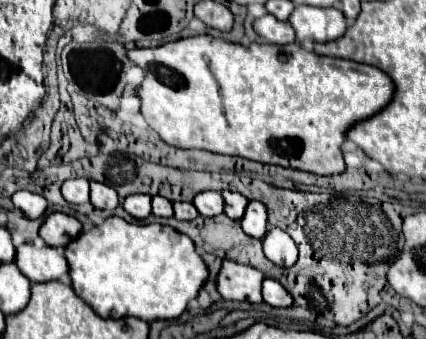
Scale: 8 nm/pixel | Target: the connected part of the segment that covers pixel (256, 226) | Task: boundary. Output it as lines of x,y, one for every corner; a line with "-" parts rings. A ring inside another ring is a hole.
249,201
247,211
241,219
241,227
247,235
263,239
263,235
267,233
267,207
263,207
263,203
259,201

